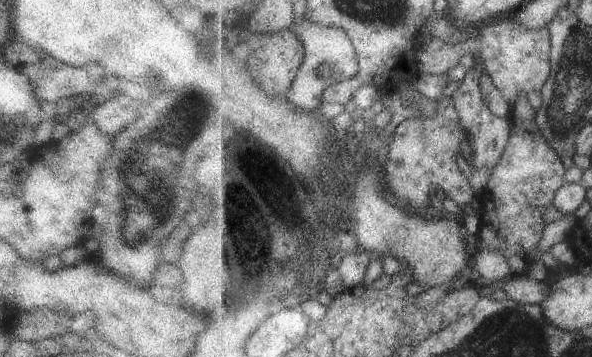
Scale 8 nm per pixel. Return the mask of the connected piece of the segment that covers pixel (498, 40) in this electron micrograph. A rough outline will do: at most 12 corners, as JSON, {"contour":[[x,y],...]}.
{"contour":[[505,16],[478,34],[512,110],[536,111],[550,79],[551,31]]}

